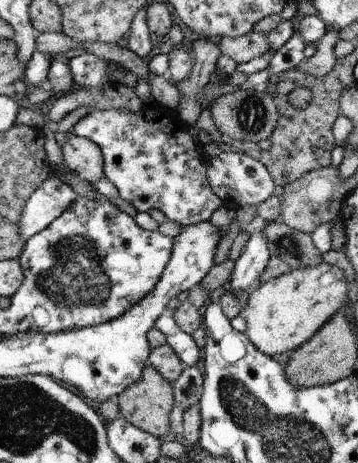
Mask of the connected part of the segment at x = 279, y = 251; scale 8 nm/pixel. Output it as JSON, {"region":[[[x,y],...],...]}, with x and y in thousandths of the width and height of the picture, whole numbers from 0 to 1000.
{"region":[[[785,473],[743,477],[735,492],[749,540],[799,564],[813,581],[897,568],[899,544],[874,525],[866,503],[827,499]]]}

